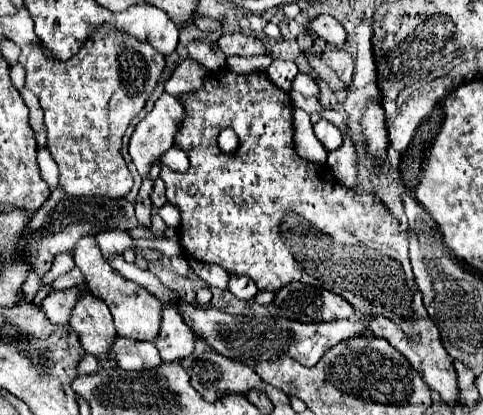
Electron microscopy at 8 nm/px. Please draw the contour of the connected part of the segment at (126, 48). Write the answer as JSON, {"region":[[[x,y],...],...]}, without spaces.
{"region":[[[102,26],[82,48],[76,56],[72,56],[70,60],[66,62],[50,62],[48,58],[44,58],[40,54],[40,48],[38,46],[22,46],[22,52],[18,56],[18,62],[26,68],[26,88],[32,90],[38,100],[40,100],[40,108],[44,110],[44,124],[46,124],[46,130],[48,130],[48,150],[52,152],[58,168],[60,168],[60,184],[64,186],[64,190],[72,196],[108,196],[108,198],[126,198],[128,192],[132,190],[132,176],[130,176],[130,170],[120,154],[120,148],[122,148],[122,136],[128,128],[128,124],[132,122],[132,118],[136,118],[140,114],[140,110],[144,108],[146,100],[150,98],[150,94],[154,92],[154,86],[166,66],[166,58],[162,54],[158,54],[156,50],[152,50],[152,46],[148,46],[146,42],[136,42],[136,38],[128,38],[128,34],[120,34],[120,30],[112,30],[108,26]]]}

